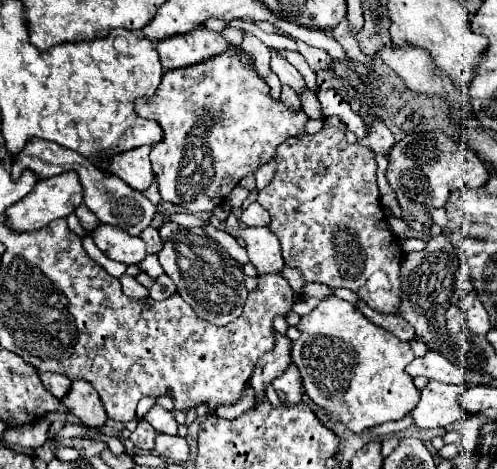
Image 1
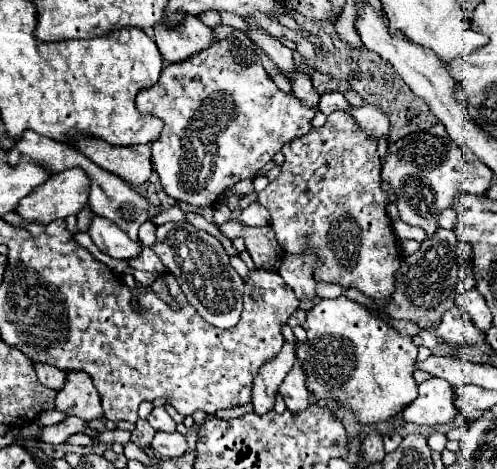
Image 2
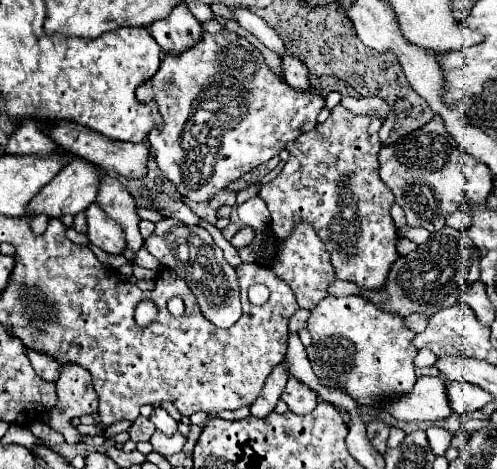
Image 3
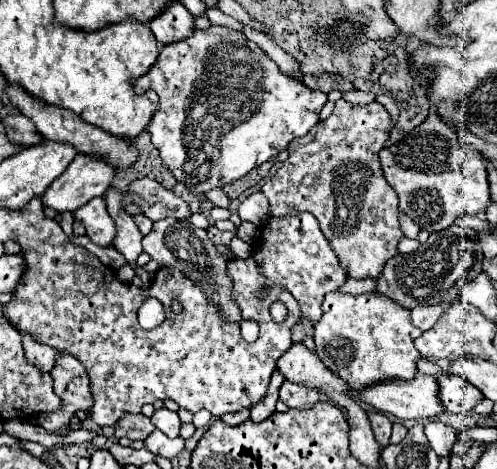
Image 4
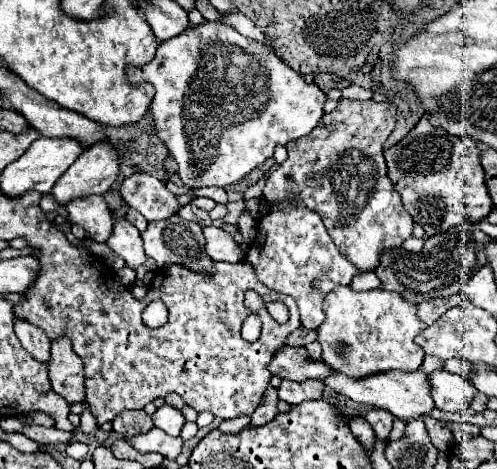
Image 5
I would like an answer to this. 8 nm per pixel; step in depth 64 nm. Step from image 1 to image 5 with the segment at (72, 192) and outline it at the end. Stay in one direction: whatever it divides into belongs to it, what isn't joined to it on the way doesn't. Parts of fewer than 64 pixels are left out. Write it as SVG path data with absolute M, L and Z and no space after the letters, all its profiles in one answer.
M102 142L84 150L78 160L56 180L50 194L60 206L90 194L104 194L116 180L118 168L118 148L110 142Z

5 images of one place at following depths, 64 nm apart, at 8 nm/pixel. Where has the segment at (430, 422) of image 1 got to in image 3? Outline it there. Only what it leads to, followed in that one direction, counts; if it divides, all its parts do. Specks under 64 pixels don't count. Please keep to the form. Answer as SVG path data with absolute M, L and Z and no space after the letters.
M430 376L420 378L408 398L396 398L396 402L386 402L384 408L396 420L412 422L436 422L452 414L452 406L446 394L446 382L442 378Z

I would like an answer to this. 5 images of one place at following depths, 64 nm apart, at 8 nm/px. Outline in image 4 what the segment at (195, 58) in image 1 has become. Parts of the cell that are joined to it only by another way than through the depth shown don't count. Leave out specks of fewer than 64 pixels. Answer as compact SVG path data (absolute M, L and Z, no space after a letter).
M170 4L158 18L148 22L152 34L160 44L174 44L186 40L194 34L194 16L180 4Z

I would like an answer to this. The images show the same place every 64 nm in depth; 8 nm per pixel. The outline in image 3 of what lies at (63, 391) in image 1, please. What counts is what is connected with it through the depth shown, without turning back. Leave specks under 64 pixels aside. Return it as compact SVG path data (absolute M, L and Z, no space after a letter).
M28 352L28 358L36 370L36 374L46 380L46 382L56 382L60 378L60 364L56 364L56 360L52 360L50 356L38 354L38 352Z

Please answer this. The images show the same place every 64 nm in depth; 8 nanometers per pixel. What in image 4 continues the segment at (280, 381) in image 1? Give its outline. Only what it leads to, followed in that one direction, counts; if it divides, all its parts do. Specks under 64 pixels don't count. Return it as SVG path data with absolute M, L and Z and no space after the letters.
M286 380L280 388L280 400L284 404L288 404L288 408L304 410L304 408L312 408L320 400L320 392L314 388L306 388L306 386Z

